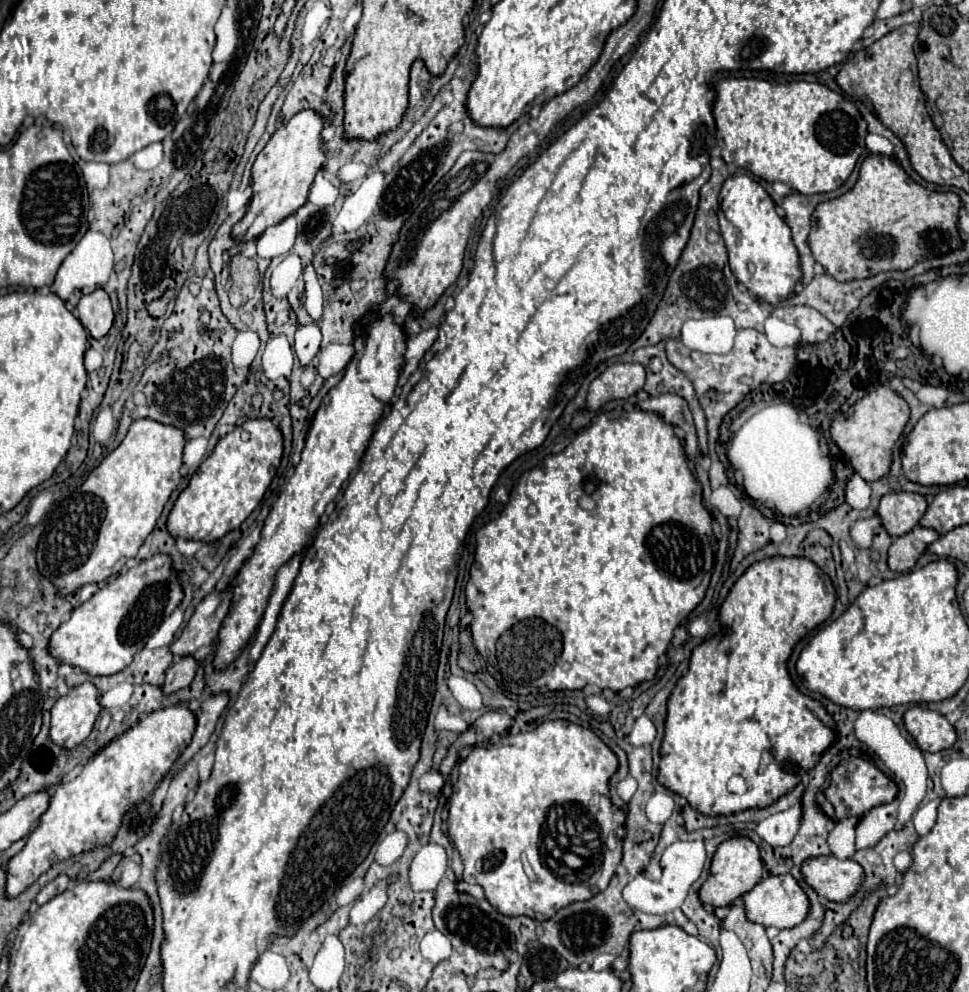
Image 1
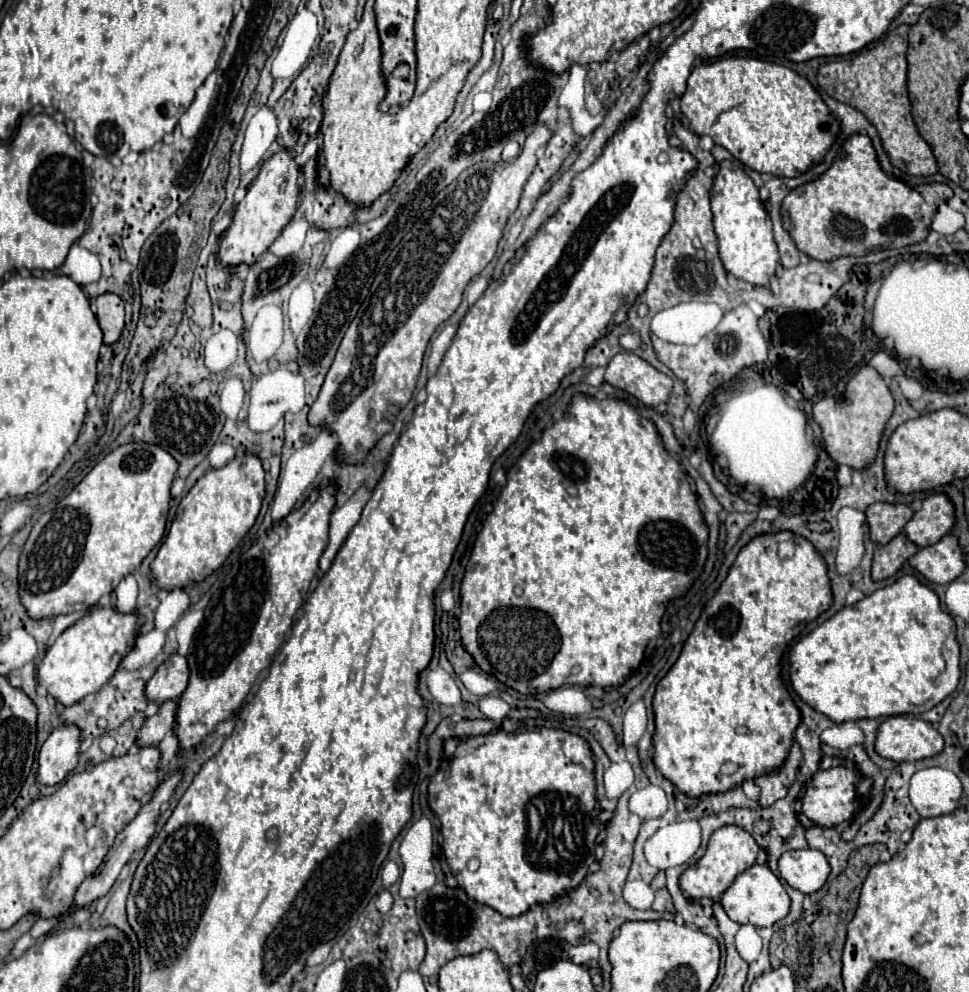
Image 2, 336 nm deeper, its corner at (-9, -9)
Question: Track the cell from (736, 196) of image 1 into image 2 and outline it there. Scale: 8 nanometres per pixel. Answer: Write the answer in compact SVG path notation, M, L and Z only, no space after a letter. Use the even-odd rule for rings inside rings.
M721 161L719 173L713 179L711 211L719 241L719 257L727 273L751 285L769 285L769 279L775 275L775 267L779 265L779 251L773 241L771 219L767 217L767 211L759 199L759 189L753 185L751 177L731 161Z

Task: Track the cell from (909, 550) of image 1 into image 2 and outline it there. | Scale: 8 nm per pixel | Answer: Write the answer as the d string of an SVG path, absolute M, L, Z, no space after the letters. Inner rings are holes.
M903 533L893 537L887 545L877 547L871 565L873 581L883 581L891 577L915 553L917 553L917 545L913 545Z

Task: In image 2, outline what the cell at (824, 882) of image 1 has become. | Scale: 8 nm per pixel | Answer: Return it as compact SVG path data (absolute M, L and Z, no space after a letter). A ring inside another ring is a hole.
M817 849L785 851L779 857L779 875L801 893L813 893L823 887L831 869Z

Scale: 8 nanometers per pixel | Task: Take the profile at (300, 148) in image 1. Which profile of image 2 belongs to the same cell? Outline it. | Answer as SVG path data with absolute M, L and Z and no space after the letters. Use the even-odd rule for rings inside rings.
M279 151L271 159L261 165L257 179L251 183L245 199L235 207L231 225L221 237L219 245L219 263L223 267L237 267L241 263L255 263L259 255L263 255L269 245L279 237L281 229L291 221L297 199L299 199L299 185L297 179L301 169L297 167L293 155L289 151Z

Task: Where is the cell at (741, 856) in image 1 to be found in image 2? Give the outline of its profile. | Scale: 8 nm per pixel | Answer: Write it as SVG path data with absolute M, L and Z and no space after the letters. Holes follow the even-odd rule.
M723 825L717 831L713 831L713 835L709 837L705 855L693 867L687 867L681 873L679 887L681 887L683 893L687 893L693 899L709 897L709 899L715 899L717 901L719 895L725 889L729 889L731 881L735 881L735 877L743 869L747 869L747 867L751 867L755 863L757 853L759 853L759 845L751 837L751 833L747 833L745 829L741 829L737 825Z

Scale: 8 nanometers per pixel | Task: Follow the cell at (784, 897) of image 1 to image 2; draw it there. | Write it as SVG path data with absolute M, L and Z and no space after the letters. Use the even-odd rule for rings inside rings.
M751 865L743 873L737 875L733 885L721 893L721 905L725 913L735 921L735 923L751 923L755 927L769 927L775 921L783 919L789 913L789 895L781 881L771 873L767 865Z

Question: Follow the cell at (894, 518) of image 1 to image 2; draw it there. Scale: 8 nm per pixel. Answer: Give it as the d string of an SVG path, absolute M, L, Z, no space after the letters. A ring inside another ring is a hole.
M873 503L865 509L869 539L877 545L889 543L903 531L903 525L913 517L913 511L901 503Z

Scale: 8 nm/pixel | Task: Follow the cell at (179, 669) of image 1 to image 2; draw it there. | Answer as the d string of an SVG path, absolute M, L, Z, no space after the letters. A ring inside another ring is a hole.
M165 701L157 715L149 717L143 727L139 729L137 733L137 745L139 747L153 747L157 743L163 741L163 737L167 735L167 731L173 729L173 723L175 723L175 709L177 709L177 703L175 701Z

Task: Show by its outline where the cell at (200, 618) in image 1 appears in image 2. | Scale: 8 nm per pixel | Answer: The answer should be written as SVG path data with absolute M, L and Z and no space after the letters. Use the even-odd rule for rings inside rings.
M171 655L167 661L161 663L161 667L153 673L153 677L147 681L145 697L147 701L163 703L163 701L177 701L187 687L189 681L189 669L187 659L181 655Z

